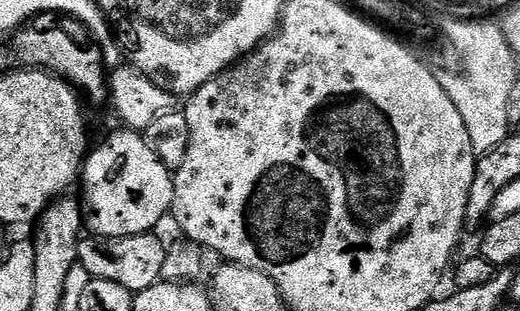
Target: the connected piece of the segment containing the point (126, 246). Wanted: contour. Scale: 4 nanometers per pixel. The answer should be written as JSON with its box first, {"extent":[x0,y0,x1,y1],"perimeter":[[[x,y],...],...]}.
{"extent":[77,231,167,293],"perimeter":[[[152,231],[134,236],[95,236],[85,234],[77,241],[77,264],[89,278],[107,278],[107,282],[119,282],[129,292],[139,293],[158,283],[165,272],[167,244]]]}

